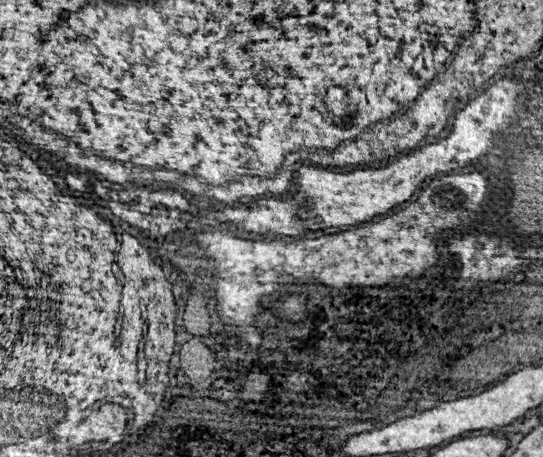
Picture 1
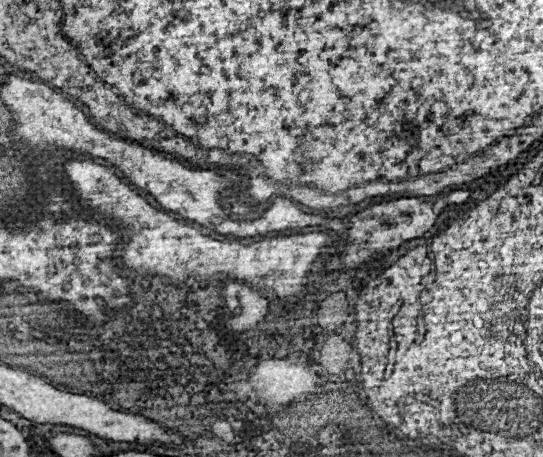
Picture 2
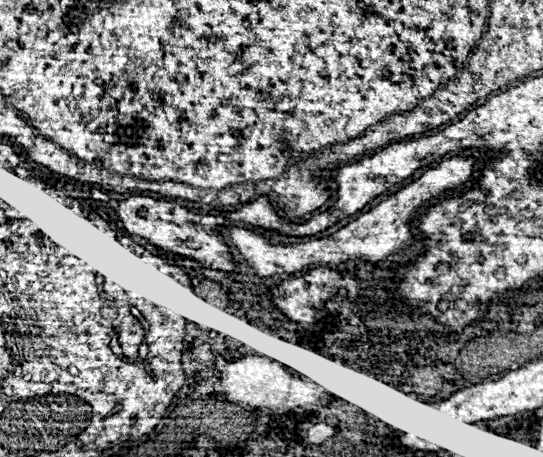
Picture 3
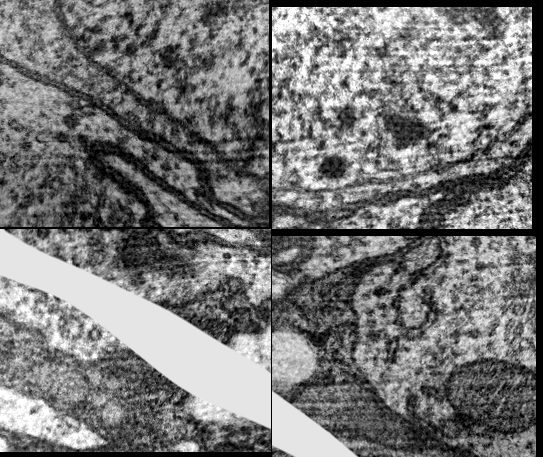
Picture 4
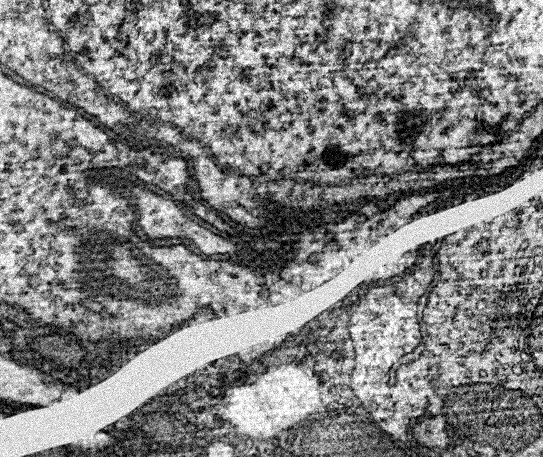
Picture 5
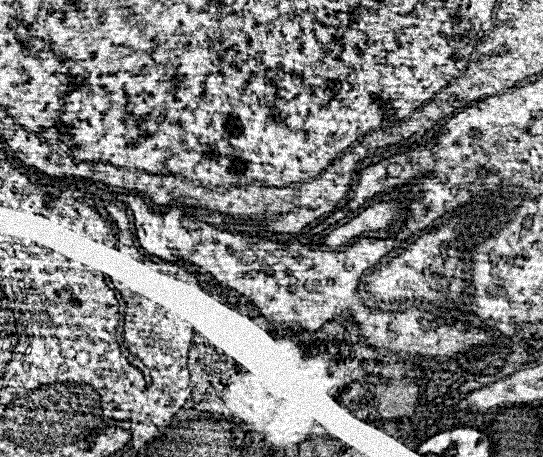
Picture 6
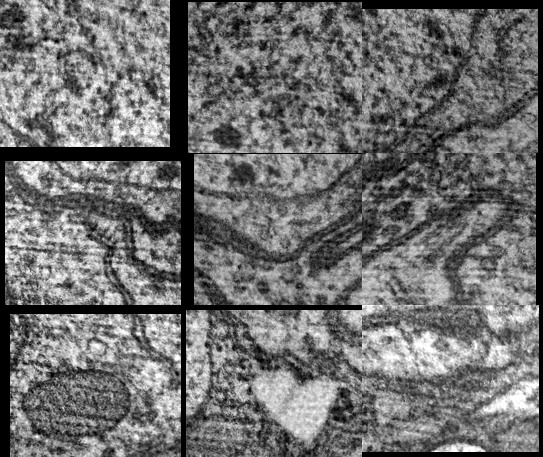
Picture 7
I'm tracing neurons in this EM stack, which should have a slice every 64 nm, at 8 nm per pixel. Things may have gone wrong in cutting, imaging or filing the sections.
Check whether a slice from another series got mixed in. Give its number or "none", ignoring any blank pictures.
none

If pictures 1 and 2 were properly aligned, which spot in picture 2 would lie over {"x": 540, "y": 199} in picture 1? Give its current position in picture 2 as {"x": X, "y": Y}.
{"x": 8, "y": 186}

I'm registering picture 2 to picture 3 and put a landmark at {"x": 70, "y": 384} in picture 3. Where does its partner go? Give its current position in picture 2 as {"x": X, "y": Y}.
{"x": 466, "y": 368}

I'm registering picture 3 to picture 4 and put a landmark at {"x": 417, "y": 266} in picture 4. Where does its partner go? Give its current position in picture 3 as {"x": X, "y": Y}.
{"x": 125, "y": 296}

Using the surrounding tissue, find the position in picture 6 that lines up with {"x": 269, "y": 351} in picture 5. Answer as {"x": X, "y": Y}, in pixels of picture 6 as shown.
{"x": 290, "y": 318}

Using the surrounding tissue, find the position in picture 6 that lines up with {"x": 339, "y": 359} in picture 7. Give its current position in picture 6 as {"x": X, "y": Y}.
{"x": 350, "y": 338}

